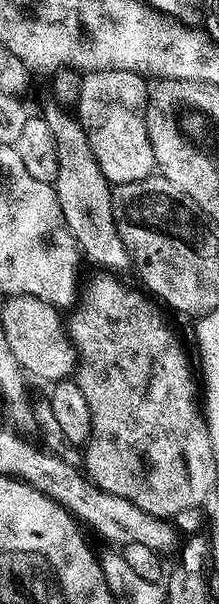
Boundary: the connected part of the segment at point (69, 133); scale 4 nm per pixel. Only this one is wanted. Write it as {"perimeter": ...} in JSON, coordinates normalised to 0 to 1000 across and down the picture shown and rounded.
{"perimeter":[[[224,169],[192,187],[192,197],[247,225],[247,248],[265,248],[265,295],[247,310],[265,341],[283,341],[283,361],[301,361],[301,374],[347,397],[347,406],[365,409],[365,422],[388,432],[443,437],[457,442],[443,445],[479,452],[566,454],[548,450],[603,444],[603,429],[521,368],[516,306],[466,288],[361,197],[333,190],[311,192],[306,185],[315,184],[279,174]]]}

